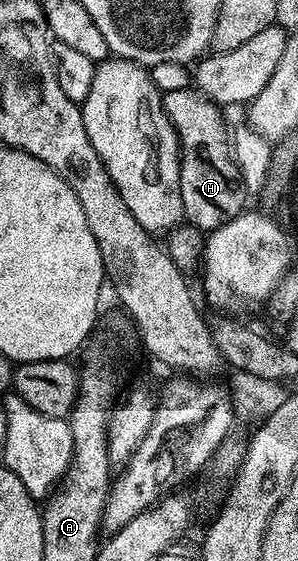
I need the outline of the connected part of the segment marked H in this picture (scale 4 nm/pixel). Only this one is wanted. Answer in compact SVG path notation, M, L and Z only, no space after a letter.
M180 87L177 91L164 91L162 95L164 114L171 121L176 131L176 137L180 145L180 192L182 193L182 205L184 206L185 220L193 223L195 230L207 233L226 225L234 217L238 217L245 210L246 192L244 190L244 178L236 168L236 161L232 158L230 135L224 131L224 115L217 104L209 102L195 90Z

